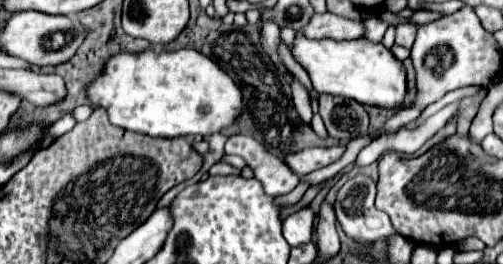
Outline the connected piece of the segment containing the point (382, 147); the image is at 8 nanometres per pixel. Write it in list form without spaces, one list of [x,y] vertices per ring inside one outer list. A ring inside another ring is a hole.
[[[458,100],[445,106],[443,110],[433,114],[425,124],[421,124],[415,130],[399,130],[397,134],[383,134],[383,136],[375,138],[369,146],[365,146],[359,152],[355,166],[369,166],[389,150],[409,152],[409,154],[417,152],[437,130],[441,130],[445,126],[445,120],[449,120],[449,116],[453,116],[457,112],[460,102],[461,100]]]

